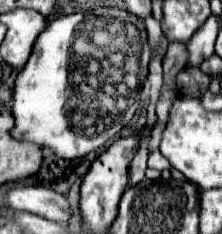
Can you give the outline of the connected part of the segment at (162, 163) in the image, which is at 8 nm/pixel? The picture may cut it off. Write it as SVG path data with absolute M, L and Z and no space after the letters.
M154 150L148 158L148 168L156 168L156 170L166 170L170 168L170 162L160 154L160 150Z

